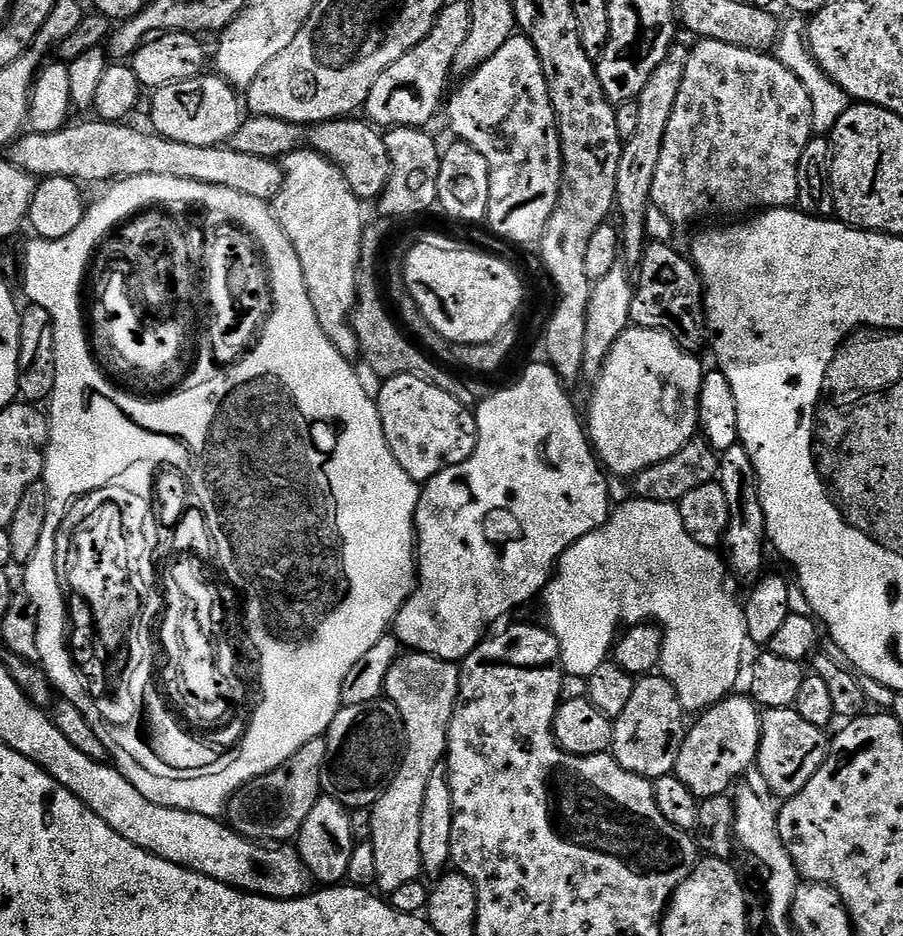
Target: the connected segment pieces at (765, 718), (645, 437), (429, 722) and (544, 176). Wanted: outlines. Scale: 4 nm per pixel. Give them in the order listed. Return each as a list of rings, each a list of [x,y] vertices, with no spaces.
[[[795,707],[765,708],[760,717],[760,749],[756,755],[755,767],[760,768],[760,776],[764,784],[779,798],[787,798],[798,794],[810,778],[822,766],[828,756],[829,737],[825,729],[814,726],[814,722],[806,722]]]
[[[630,326],[614,342],[600,375],[596,377],[592,388],[592,401],[586,412],[586,431],[589,441],[598,457],[599,463],[609,473],[631,478],[646,466],[654,466],[670,454],[676,454],[697,435],[700,419],[698,418],[698,398],[700,386],[704,381],[705,365],[700,365],[699,355],[686,352],[684,347],[670,334],[653,328]]]
[[[412,650],[400,655],[394,666],[390,666],[390,674],[386,674],[384,696],[392,700],[394,706],[398,706],[398,714],[402,714],[406,747],[396,777],[371,807],[374,884],[384,894],[398,890],[398,886],[406,886],[406,882],[421,879],[418,833],[422,822],[422,798],[426,795],[426,782],[430,782],[430,774],[434,774],[434,766],[445,759],[448,727],[459,689],[459,667],[453,661],[425,652]]]
[[[513,34],[492,58],[486,58],[474,71],[463,77],[464,84],[451,89],[446,100],[448,124],[457,141],[474,146],[490,170],[490,206],[486,224],[496,236],[516,244],[535,245],[544,233],[546,222],[558,202],[562,150],[560,131],[556,125],[554,106],[546,86],[546,74],[538,58],[538,50],[523,34]]]

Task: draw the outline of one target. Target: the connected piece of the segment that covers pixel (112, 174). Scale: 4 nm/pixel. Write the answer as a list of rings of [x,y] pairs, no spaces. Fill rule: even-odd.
[[[91,118],[81,124],[69,123],[53,132],[25,131],[23,135],[12,141],[7,149],[7,159],[19,168],[37,178],[64,176],[67,180],[85,182],[84,180],[104,180],[112,182],[125,176],[141,176],[142,174],[166,174],[167,176],[184,176],[188,180],[198,180],[203,184],[224,184],[227,188],[238,190],[244,194],[254,194],[256,198],[271,201],[278,194],[284,181],[284,169],[276,160],[264,158],[258,154],[244,154],[231,146],[190,146],[186,142],[174,142],[164,136],[157,136],[155,131],[143,132],[140,128],[131,128],[128,122],[113,122]]]

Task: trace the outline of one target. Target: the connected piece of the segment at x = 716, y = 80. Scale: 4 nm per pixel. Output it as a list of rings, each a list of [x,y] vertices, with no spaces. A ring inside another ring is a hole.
[[[700,40],[696,45],[691,45],[688,53],[688,61],[686,62],[686,70],[682,78],[682,86],[678,86],[678,98],[674,102],[674,112],[670,114],[670,122],[666,122],[666,136],[662,138],[662,148],[658,154],[658,166],[654,170],[654,182],[652,183],[652,199],[651,203],[673,224],[676,228],[684,228],[687,224],[692,224],[695,220],[700,220],[703,216],[728,216],[724,218],[732,218],[735,212],[744,212],[740,214],[752,214],[757,210],[767,210],[770,208],[791,208],[796,204],[798,198],[798,162],[802,158],[802,150],[806,150],[806,142],[812,140],[814,133],[812,130],[812,103],[810,102],[810,94],[806,94],[806,86],[802,86],[802,82],[798,82],[798,78],[790,70],[786,70],[786,66],[782,66],[782,62],[776,59],[775,55],[768,52],[755,52],[749,48],[739,48],[733,44],[726,42],[718,42],[717,40]]]

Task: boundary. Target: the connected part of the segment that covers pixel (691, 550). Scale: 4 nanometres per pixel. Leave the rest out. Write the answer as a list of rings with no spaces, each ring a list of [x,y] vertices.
[[[639,498],[631,499],[626,501],[625,504],[618,505],[617,508],[615,505],[611,509],[608,521],[602,527],[596,528],[593,532],[586,534],[582,538],[578,538],[563,552],[560,559],[556,561],[555,569],[552,575],[548,577],[548,587],[542,593],[544,608],[548,611],[546,624],[558,638],[560,662],[564,666],[565,673],[585,677],[594,674],[594,670],[598,670],[598,666],[602,666],[609,659],[622,626],[643,624],[645,622],[651,622],[659,626],[664,634],[659,671],[662,673],[664,679],[670,681],[674,686],[674,690],[680,699],[680,705],[684,707],[685,713],[692,714],[693,712],[693,714],[699,714],[705,708],[710,708],[713,704],[718,703],[719,700],[723,700],[725,696],[735,689],[732,687],[740,680],[740,663],[744,660],[744,647],[749,647],[750,644],[748,631],[746,630],[742,596],[736,593],[734,585],[728,584],[730,569],[722,559],[721,553],[702,546],[698,542],[694,542],[694,538],[690,538],[690,534],[682,526],[682,514],[676,504],[641,500]]]

